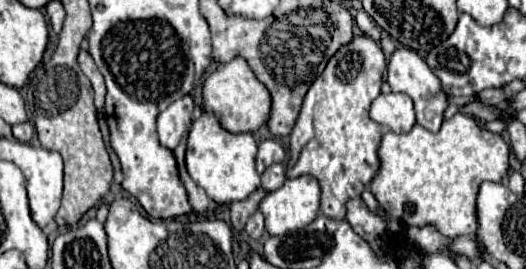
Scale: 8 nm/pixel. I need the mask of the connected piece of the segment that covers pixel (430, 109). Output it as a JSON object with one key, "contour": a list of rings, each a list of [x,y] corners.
{"contour":[[[400,46],[394,50],[394,54],[388,60],[388,84],[392,92],[404,92],[412,98],[414,110],[416,110],[416,122],[432,132],[436,132],[442,124],[444,108],[448,106],[448,98],[440,88],[440,80],[434,76],[434,72],[426,66],[424,58],[410,50],[408,47]]]}

